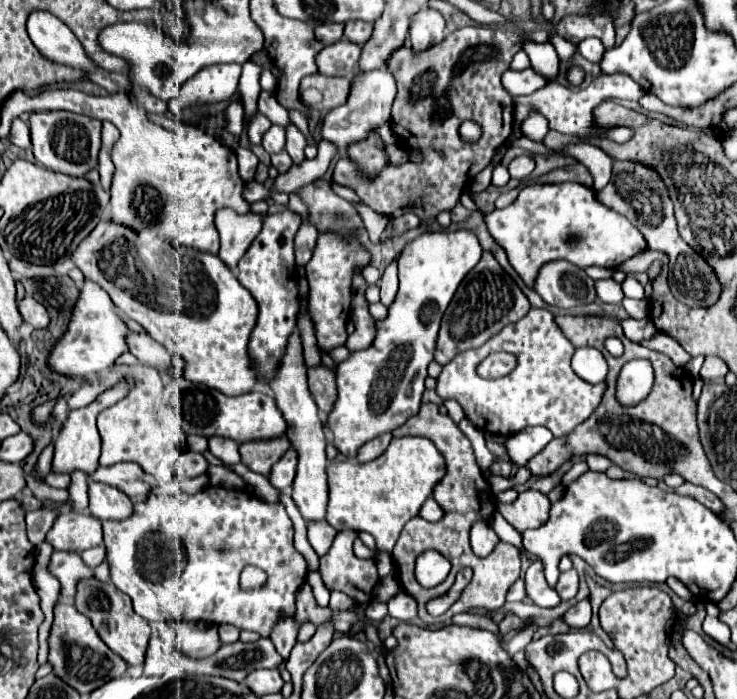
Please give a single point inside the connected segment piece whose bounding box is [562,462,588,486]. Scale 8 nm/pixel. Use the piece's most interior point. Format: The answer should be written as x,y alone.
579,468

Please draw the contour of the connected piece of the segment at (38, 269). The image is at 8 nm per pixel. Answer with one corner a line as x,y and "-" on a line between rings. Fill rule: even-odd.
10,258
8,266
10,266
12,274
18,278
34,278
34,276
52,276
54,274
54,270
50,266
34,266
34,264
18,260
18,258

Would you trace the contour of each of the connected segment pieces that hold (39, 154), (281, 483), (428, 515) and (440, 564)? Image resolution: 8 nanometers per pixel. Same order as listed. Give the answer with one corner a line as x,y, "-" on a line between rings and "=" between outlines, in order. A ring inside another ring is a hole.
50,110
50,112
32,112
30,114
30,134
32,134
32,150
36,162
42,166
64,172
70,176
84,176
88,170
98,164
100,150
100,128
102,122
84,114
=
290,448
276,464
274,468
270,470
270,484
278,490
286,490
292,486
292,480
294,480
294,474
296,474
296,452
294,448
=
428,498
424,504
422,504
422,508
420,508
420,512
418,512
424,520
428,520
428,522
436,522
436,520
440,520
442,518
442,508
434,502
434,498
=
428,550
428,552
418,556
418,562
416,562
416,580
422,586
430,588
430,586
436,586
436,584
444,581
450,570
451,563
449,559
444,558
440,552

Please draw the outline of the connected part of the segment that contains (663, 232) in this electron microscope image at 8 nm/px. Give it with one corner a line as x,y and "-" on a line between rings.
614,162
614,172
612,180
604,190
596,192
598,202
604,206
612,208
614,212
624,214
646,238
650,250
660,250
668,254
670,258
670,272
668,272
668,286
680,302
688,306
710,306
716,302
720,296
720,284
712,272
712,268
704,262
704,258
694,252
680,236
676,230
676,220
674,220
674,206
668,196
668,190
664,182
658,178
658,174
644,164
634,164
634,162

